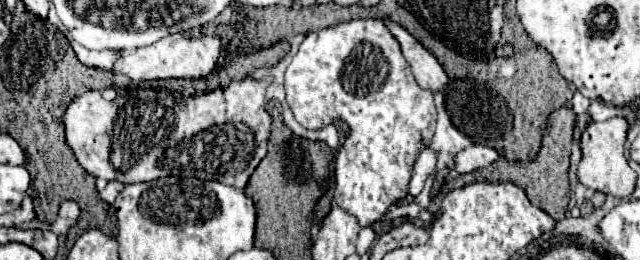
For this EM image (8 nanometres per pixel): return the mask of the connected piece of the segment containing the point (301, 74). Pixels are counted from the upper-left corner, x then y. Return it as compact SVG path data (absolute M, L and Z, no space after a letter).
M382 19L352 20L318 32L308 32L286 70L286 100L294 118L304 128L322 130L336 120L350 126L350 136L336 154L334 176L338 174L338 186L334 190L334 202L356 216L362 228L372 226L384 216L394 200L408 194L412 164L418 152L430 144L434 134L436 108L434 96L416 84L398 40L390 34Z

